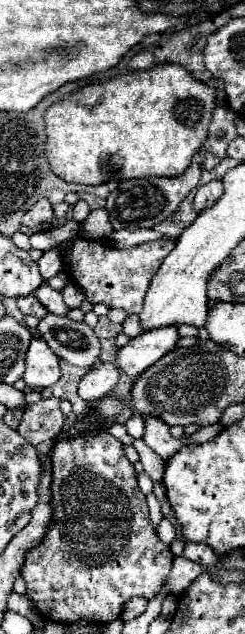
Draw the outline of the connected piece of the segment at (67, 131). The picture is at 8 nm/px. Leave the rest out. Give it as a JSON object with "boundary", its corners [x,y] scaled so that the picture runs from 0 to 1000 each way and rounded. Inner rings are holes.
{"boundary":[[[657,99],[624,109],[510,115],[420,131],[355,134],[290,156],[216,162],[192,172],[192,251],[224,276],[339,292],[412,292],[453,282],[739,276],[771,263],[788,244],[845,222],[878,156],[878,137],[796,125],[771,112],[714,99]]]}

